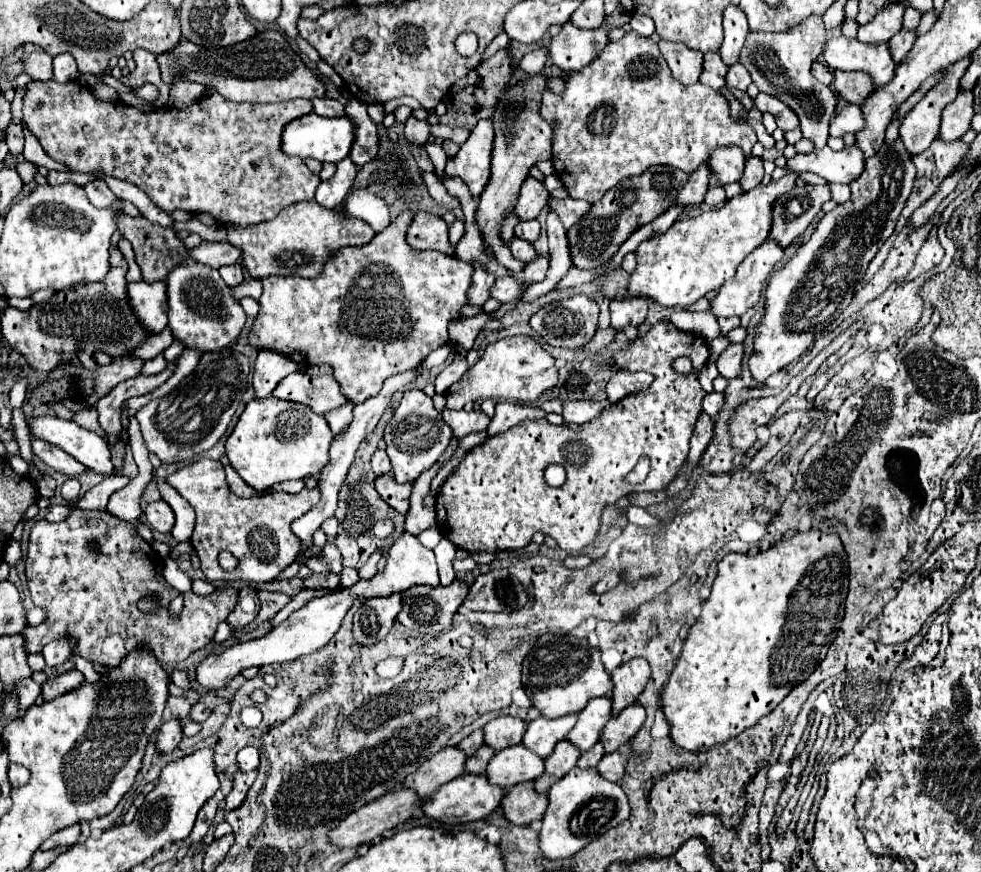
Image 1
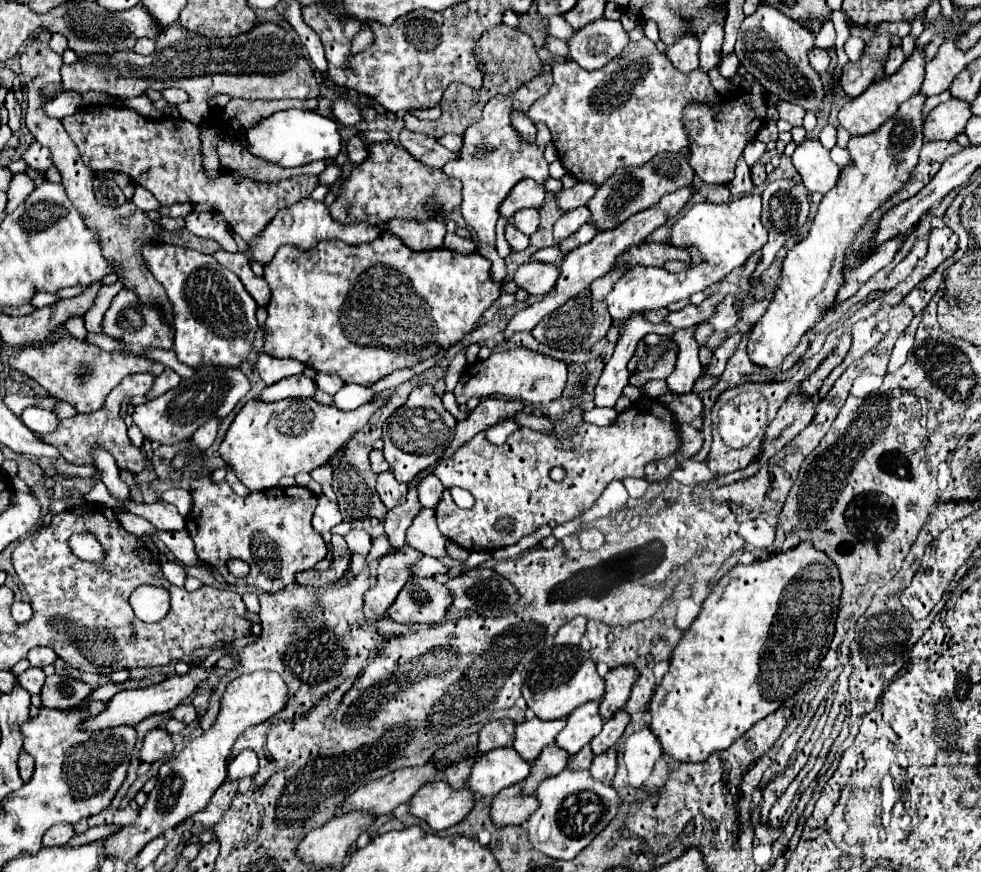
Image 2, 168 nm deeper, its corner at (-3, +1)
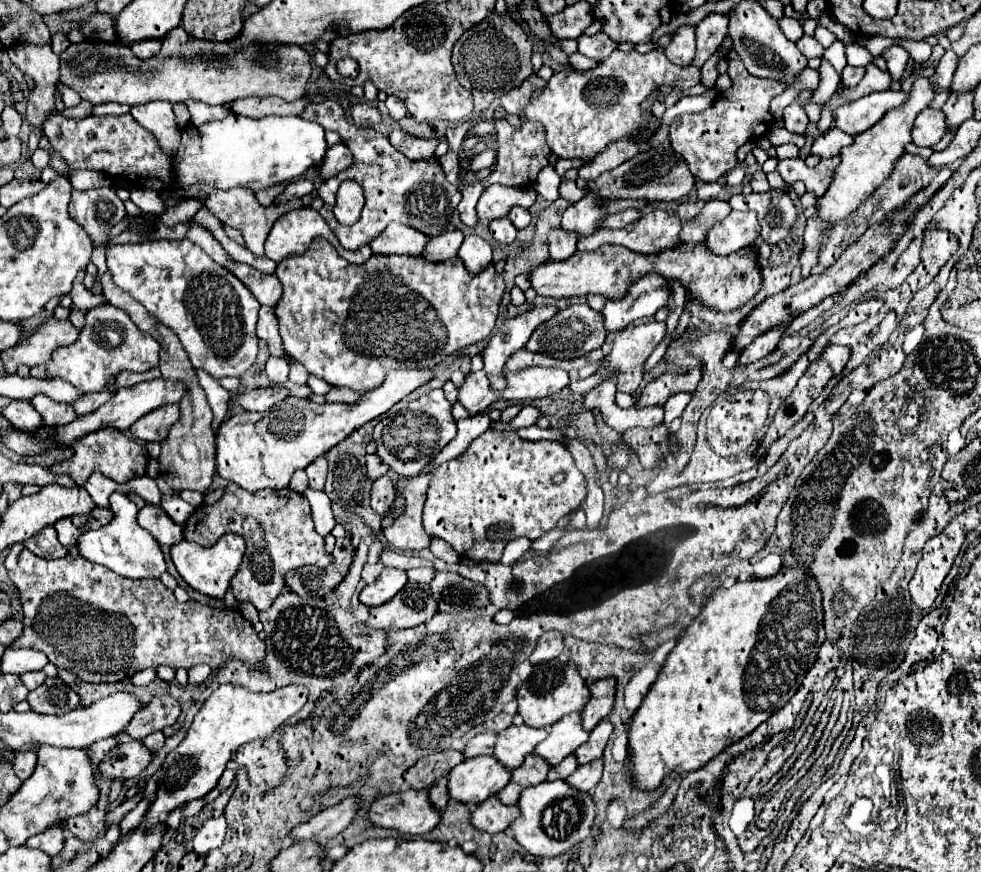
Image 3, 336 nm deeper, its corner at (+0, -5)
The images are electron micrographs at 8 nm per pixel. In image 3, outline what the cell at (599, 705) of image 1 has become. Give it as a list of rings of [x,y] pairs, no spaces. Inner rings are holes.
[[[575,712],[553,724],[549,736],[537,744],[535,752],[555,766],[585,744],[585,740],[589,740],[589,732],[585,732],[581,726],[581,712]]]

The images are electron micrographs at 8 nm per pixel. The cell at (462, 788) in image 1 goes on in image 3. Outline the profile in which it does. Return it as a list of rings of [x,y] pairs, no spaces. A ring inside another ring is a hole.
[[[407,790],[375,800],[369,820],[375,826],[395,828],[403,834],[425,836],[441,822],[441,812],[429,802],[427,790]]]

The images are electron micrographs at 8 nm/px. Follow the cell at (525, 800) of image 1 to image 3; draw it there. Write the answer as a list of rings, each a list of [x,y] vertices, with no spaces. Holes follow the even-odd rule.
[[[491,796],[471,812],[471,822],[477,830],[497,834],[505,832],[517,816],[521,816],[517,806],[505,806],[497,796]]]

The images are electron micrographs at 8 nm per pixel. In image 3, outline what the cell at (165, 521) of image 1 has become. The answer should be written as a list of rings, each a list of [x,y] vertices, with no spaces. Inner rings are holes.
[[[147,504],[145,508],[139,510],[139,516],[137,516],[137,522],[141,528],[145,528],[147,532],[153,534],[153,538],[159,542],[159,544],[165,544],[165,546],[173,546],[177,542],[183,540],[183,526],[181,524],[175,524],[167,512],[159,506],[151,506]]]

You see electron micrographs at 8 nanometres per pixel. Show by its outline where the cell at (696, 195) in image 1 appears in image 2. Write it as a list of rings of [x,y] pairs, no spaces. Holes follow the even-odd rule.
[[[680,188],[680,190],[672,192],[672,194],[666,194],[656,206],[652,206],[652,208],[648,208],[648,210],[642,210],[640,214],[634,214],[632,218],[628,218],[628,222],[622,222],[620,226],[616,226],[616,230],[598,232],[592,242],[588,242],[588,244],[578,246],[576,250],[572,250],[572,252],[566,256],[564,264],[560,266],[560,278],[558,278],[558,282],[556,282],[554,292],[550,292],[548,296],[544,296],[544,300],[534,302],[534,304],[530,304],[530,306],[526,306],[524,310],[516,312],[514,318],[508,322],[508,326],[506,326],[506,330],[504,330],[504,340],[508,340],[508,338],[510,338],[512,334],[516,334],[516,332],[530,332],[546,314],[554,312],[556,308],[560,308],[566,300],[576,298],[576,296],[578,296],[582,290],[586,290],[596,278],[600,278],[600,276],[604,276],[606,272],[610,272],[612,266],[616,264],[616,256],[618,256],[620,252],[628,250],[632,244],[642,244],[642,242],[646,240],[646,236],[650,236],[658,226],[662,226],[662,224],[666,224],[670,218],[674,218],[674,216],[682,210],[682,206],[690,200],[692,192],[694,192],[692,188]]]

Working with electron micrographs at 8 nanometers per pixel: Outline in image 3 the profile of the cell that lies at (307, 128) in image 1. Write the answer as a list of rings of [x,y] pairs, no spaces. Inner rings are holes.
[[[229,114],[221,122],[183,130],[181,148],[175,156],[177,182],[187,196],[195,196],[199,190],[213,192],[235,186],[261,190],[275,182],[303,176],[305,170],[323,160],[325,152],[325,130],[317,122],[303,120],[301,116],[265,116],[249,120]]]

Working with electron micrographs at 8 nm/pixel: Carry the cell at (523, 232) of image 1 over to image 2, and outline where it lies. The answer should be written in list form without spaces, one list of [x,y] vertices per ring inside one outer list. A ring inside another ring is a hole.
[[[528,208],[528,210],[518,210],[510,222],[522,230],[526,236],[532,236],[536,230],[538,230],[538,224],[540,224],[540,216],[538,216],[538,210],[536,208]]]

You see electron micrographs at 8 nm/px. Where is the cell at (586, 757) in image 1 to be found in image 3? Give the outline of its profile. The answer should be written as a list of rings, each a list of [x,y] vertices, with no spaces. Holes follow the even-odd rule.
[[[571,754],[571,756],[567,756],[561,764],[557,764],[557,766],[553,766],[551,770],[549,770],[549,780],[557,780],[557,778],[561,778],[561,780],[565,780],[565,778],[569,778],[575,770],[577,770],[577,758],[575,758],[575,754]]]

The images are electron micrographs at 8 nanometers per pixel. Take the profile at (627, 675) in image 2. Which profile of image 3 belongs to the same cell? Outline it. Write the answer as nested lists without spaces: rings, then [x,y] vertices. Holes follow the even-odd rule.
[[[605,678],[589,684],[591,700],[583,710],[583,728],[591,732],[603,718],[607,718],[615,704],[615,678]]]

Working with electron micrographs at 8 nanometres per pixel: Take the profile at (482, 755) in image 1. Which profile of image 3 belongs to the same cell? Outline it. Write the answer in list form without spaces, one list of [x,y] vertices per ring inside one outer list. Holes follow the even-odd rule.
[[[445,776],[445,778],[437,780],[437,784],[433,784],[433,788],[429,790],[429,800],[437,810],[445,810],[447,802],[449,802],[447,794],[449,792],[447,792],[447,776]]]

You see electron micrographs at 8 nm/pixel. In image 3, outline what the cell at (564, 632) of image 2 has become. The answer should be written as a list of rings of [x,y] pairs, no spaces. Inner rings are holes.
[[[545,632],[539,642],[535,652],[531,654],[531,664],[539,664],[539,662],[547,662],[557,658],[563,652],[563,634],[561,632]]]

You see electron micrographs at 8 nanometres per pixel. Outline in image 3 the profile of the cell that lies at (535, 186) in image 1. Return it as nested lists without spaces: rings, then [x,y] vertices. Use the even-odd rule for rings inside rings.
[[[493,184],[481,194],[477,204],[477,216],[489,222],[497,218],[505,218],[509,216],[509,210],[513,206],[521,206],[529,210],[535,204],[535,198],[537,192],[533,190],[533,186],[517,188]]]

